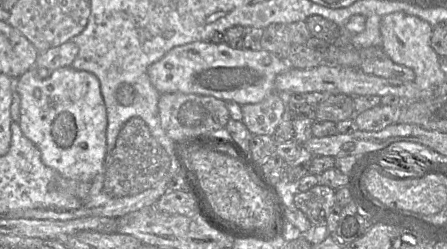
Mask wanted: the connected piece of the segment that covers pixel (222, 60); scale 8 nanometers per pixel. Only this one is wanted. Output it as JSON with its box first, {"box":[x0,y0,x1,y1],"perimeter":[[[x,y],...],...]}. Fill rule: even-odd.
{"box":[148,41,290,106],"perimeter":[[[198,41],[170,50],[148,67],[152,85],[160,94],[180,92],[212,96],[241,106],[263,101],[275,92],[275,79],[290,68],[287,60],[265,50],[234,49],[225,43]]]}

